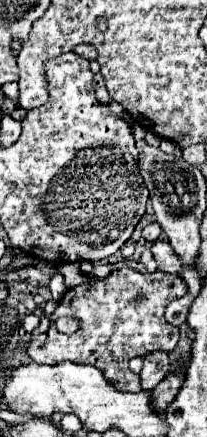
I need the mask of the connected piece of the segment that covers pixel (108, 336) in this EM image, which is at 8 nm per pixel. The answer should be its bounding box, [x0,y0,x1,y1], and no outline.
[28,267,188,391]

